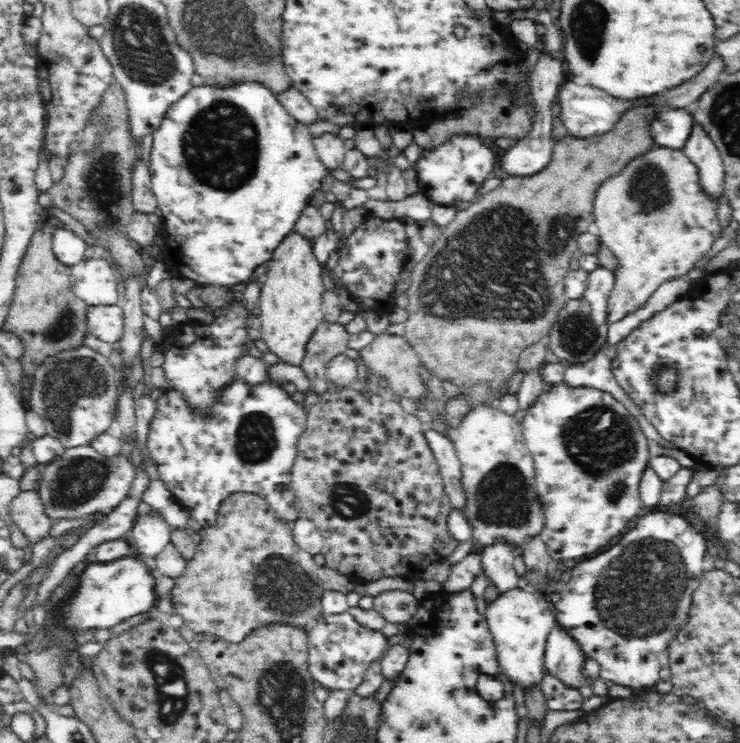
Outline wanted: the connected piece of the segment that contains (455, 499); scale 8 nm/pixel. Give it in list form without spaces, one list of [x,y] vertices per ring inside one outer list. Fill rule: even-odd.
[[[436,429],[423,432],[427,445],[431,448],[432,454],[439,464],[440,474],[443,478],[446,494],[450,499],[452,507],[462,509],[466,497],[461,485],[461,464],[457,457],[454,443],[446,434]]]

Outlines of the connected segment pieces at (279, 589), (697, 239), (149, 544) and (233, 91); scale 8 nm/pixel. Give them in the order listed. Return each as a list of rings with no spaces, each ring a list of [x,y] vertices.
[[[252,493],[231,494],[222,502],[221,508],[217,512],[214,526],[203,527],[200,530],[200,535],[196,538],[194,556],[187,560],[188,564],[182,576],[175,578],[170,597],[175,614],[180,615],[183,624],[188,626],[194,633],[212,633],[228,639],[228,641],[241,641],[248,631],[266,623],[278,621],[309,627],[318,618],[321,613],[321,592],[324,590],[317,576],[319,568],[316,566],[313,556],[300,545],[296,544],[292,535],[292,525],[290,522],[278,517],[277,512],[262,497]]]
[[[652,146],[640,156],[632,158],[614,178],[608,178],[597,188],[593,202],[593,218],[599,228],[599,238],[614,254],[615,284],[609,294],[608,321],[610,324],[642,309],[647,300],[662,284],[692,276],[698,260],[702,260],[714,241],[721,238],[723,226],[718,219],[718,206],[724,201],[706,191],[694,164],[683,149]]]
[[[158,509],[135,517],[130,537],[138,546],[139,552],[153,559],[171,539],[172,529]]]
[[[258,81],[240,82],[230,88],[212,88],[212,86],[192,87],[176,104],[169,108],[162,124],[152,133],[153,144],[151,148],[149,171],[152,181],[152,190],[156,195],[158,207],[162,212],[162,222],[166,226],[166,234],[170,236],[170,242],[174,254],[166,260],[167,271],[172,278],[184,278],[195,281],[198,286],[218,284],[229,289],[240,288],[246,282],[253,280],[261,274],[265,264],[270,260],[276,246],[286,238],[286,234],[294,230],[296,221],[305,206],[311,200],[314,190],[322,186],[322,181],[327,176],[346,182],[354,179],[342,167],[327,169],[318,158],[310,133],[309,125],[298,121],[288,113],[285,106],[278,100],[277,94],[271,91],[264,83]]]

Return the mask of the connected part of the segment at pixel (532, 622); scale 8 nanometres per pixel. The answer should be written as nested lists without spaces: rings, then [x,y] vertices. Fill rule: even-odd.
[[[516,587],[500,593],[494,601],[481,608],[497,644],[500,667],[512,682],[520,684],[522,688],[528,685],[539,686],[541,676],[546,672],[543,656],[548,633],[560,626],[548,598],[529,588]]]

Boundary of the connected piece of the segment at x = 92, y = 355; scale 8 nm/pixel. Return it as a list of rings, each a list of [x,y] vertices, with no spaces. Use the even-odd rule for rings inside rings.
[[[84,343],[77,347],[67,347],[53,355],[48,355],[35,366],[30,377],[30,394],[26,398],[26,407],[42,418],[48,435],[57,438],[66,448],[89,445],[93,436],[106,431],[114,421],[113,406],[119,398],[118,371],[108,364],[106,355],[92,350]]]

